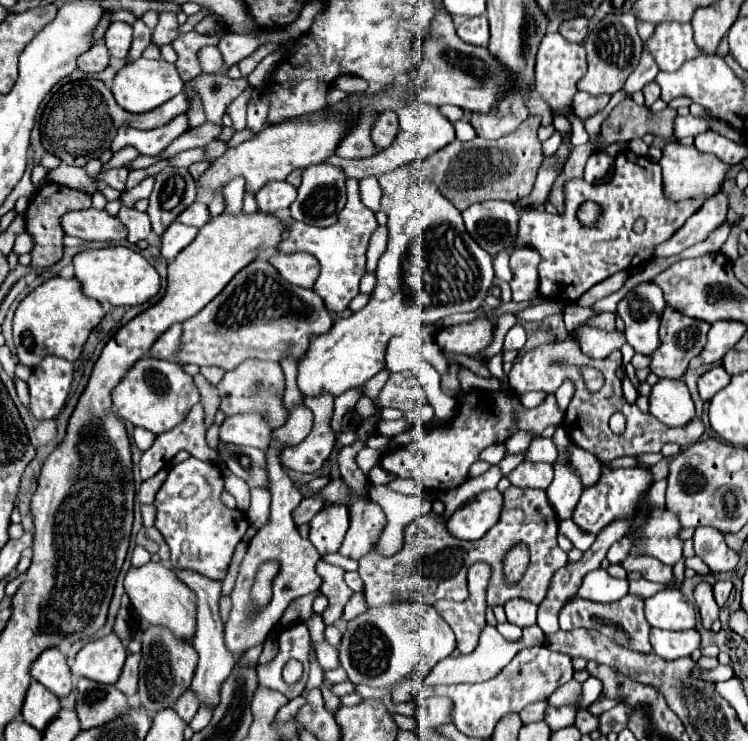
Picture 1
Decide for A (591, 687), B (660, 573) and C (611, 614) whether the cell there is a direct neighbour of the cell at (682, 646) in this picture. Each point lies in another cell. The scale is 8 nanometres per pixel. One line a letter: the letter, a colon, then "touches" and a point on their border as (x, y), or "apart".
A: apart
B: apart
C: touches (648, 640)

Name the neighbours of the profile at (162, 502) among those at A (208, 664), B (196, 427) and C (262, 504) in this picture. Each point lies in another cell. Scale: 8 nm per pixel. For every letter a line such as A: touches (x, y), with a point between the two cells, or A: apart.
A: touches (200, 574)
B: touches (203, 460)
C: touches (247, 518)

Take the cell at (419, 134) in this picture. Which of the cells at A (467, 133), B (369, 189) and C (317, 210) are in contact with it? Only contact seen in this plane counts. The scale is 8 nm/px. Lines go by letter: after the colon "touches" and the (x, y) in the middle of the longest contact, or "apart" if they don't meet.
A: touches (454, 131)
B: touches (367, 176)
C: touches (336, 166)

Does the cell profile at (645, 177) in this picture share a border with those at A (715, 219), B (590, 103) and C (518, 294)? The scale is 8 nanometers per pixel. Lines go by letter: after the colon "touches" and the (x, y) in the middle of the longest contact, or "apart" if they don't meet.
A: touches (680, 226)
B: apart
C: touches (537, 265)

